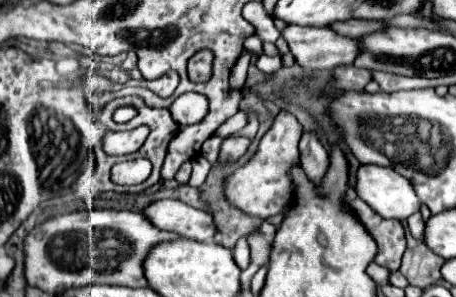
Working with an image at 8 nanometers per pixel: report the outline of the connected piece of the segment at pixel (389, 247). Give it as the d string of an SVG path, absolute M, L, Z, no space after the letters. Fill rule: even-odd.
M353 190L345 194L345 204L357 216L357 220L365 226L365 230L373 236L377 244L377 254L373 260L389 270L399 270L401 256L407 248L405 230L401 222L379 218L379 214L375 214L363 200L353 196Z

